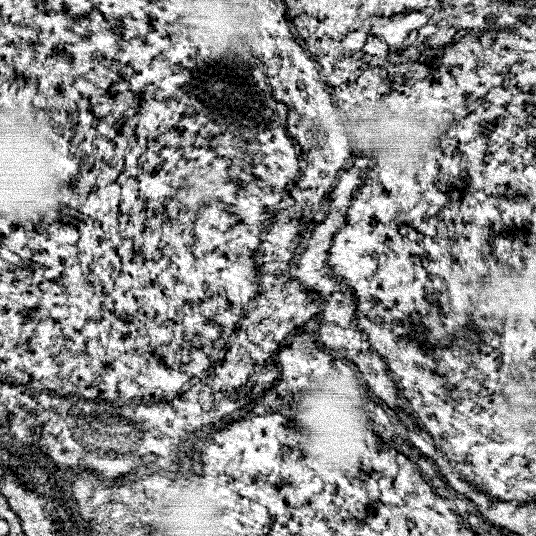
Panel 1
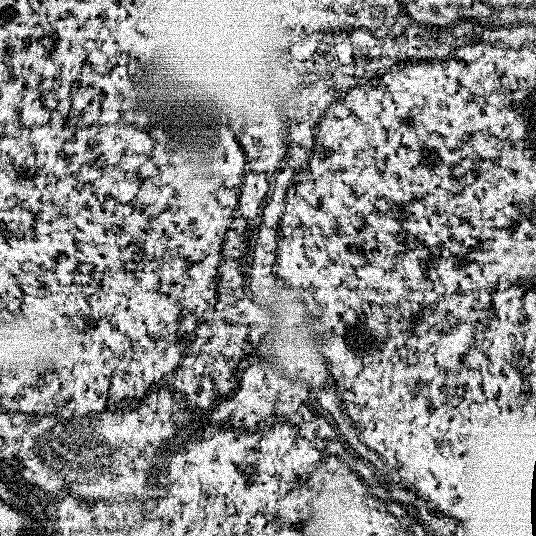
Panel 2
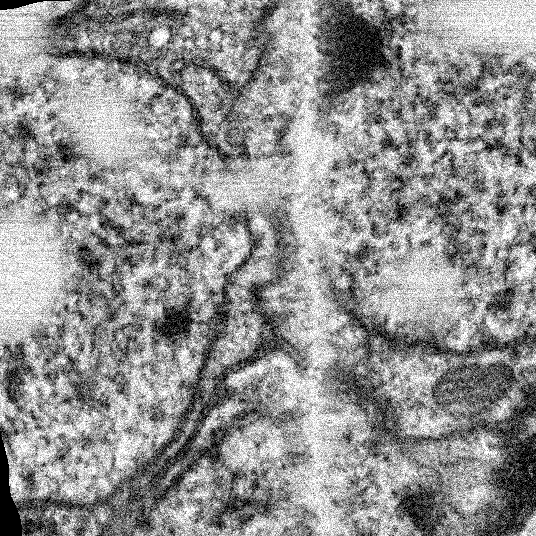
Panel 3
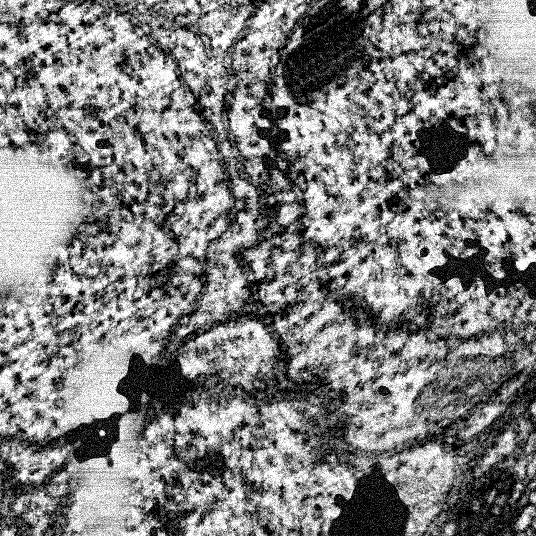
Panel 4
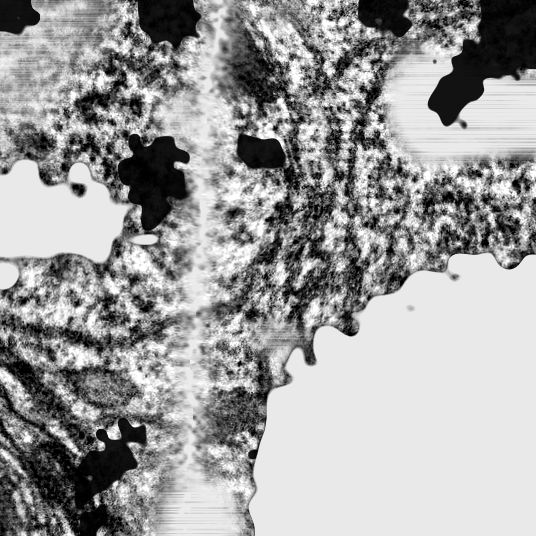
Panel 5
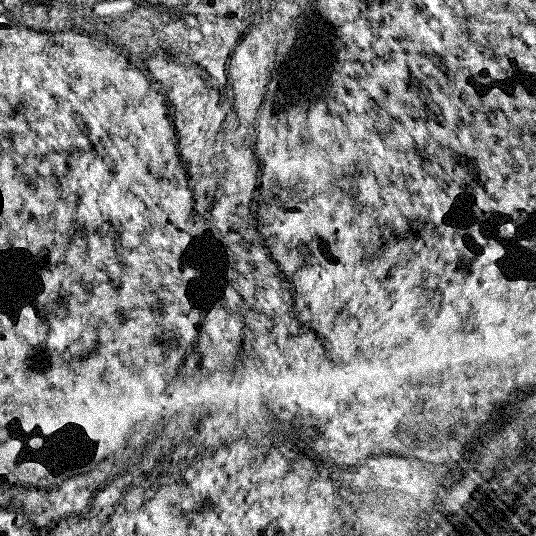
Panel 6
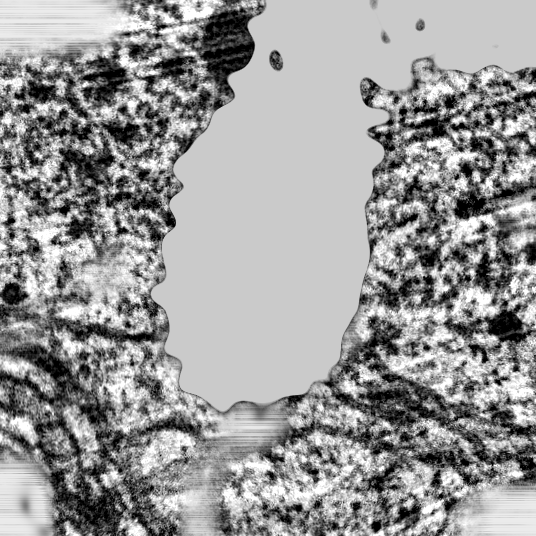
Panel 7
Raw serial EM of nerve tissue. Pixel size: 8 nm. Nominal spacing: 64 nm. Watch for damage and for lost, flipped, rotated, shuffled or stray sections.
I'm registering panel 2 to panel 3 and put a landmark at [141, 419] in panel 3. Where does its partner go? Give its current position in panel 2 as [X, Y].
[397, 425]

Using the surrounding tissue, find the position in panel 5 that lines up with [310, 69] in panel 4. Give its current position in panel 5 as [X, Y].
[249, 76]

